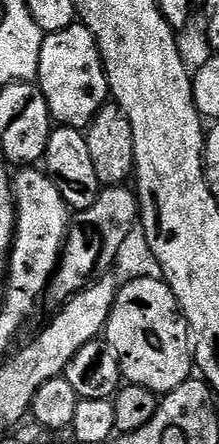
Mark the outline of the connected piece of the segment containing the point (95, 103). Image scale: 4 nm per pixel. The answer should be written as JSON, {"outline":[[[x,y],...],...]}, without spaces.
{"outline":[[[76,21],[70,27],[50,32],[41,45],[41,65],[37,82],[45,93],[45,101],[56,124],[86,128],[95,118],[99,108],[109,99],[107,75],[103,71],[99,46],[96,45],[91,30]]]}

